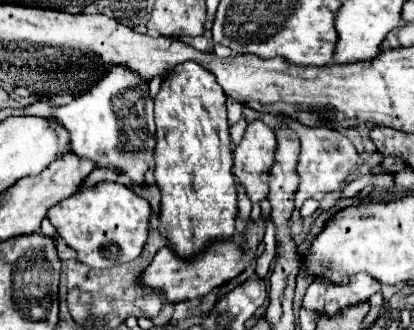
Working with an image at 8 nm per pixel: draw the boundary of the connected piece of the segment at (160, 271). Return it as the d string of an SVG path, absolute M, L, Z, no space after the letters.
M251 223L249 231L245 233L245 237L247 237L247 249L245 251L237 243L237 239L227 239L227 241L221 241L221 243L215 241L197 259L191 259L189 263L179 259L169 247L163 247L163 249L157 251L153 261L139 273L137 283L141 287L147 287L147 289L161 293L169 303L179 303L179 301L203 297L209 291L213 291L215 287L235 279L249 265L249 261L255 257L257 243L263 239L263 233L265 233L263 223Z

